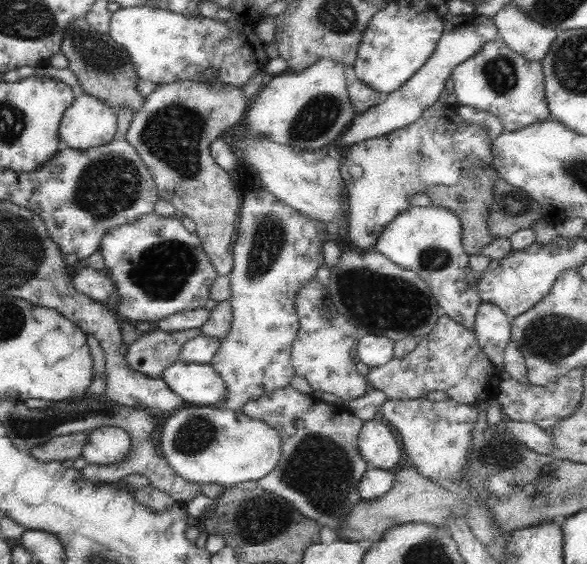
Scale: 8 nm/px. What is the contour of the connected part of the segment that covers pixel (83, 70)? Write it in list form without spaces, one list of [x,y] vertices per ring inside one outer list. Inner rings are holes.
[[[74,20],[64,30],[64,36],[60,42],[60,54],[68,60],[68,70],[76,76],[76,82],[86,96],[92,96],[108,104],[112,110],[118,110],[124,106],[124,108],[130,108],[132,112],[138,112],[142,108],[144,98],[138,96],[136,92],[136,84],[140,82],[138,74],[130,64],[128,54],[118,44],[114,44],[108,38],[108,34],[98,34],[88,26],[88,22]]]

